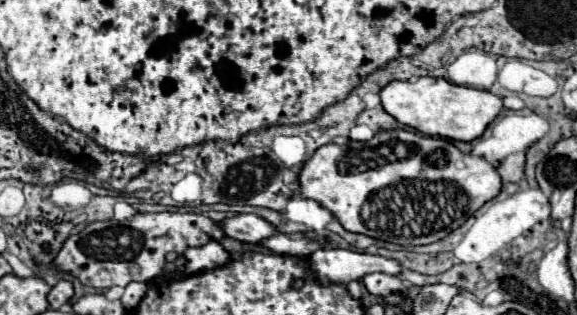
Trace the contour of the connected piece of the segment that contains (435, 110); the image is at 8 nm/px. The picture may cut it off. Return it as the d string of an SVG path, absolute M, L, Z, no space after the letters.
M419 77L417 81L391 81L379 91L379 97L383 109L399 123L431 137L457 141L473 141L481 137L487 125L499 115L499 111L503 111L501 97L489 91L453 85L447 79L435 77Z

